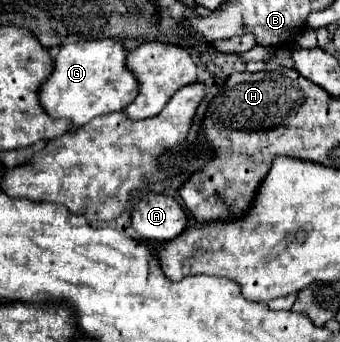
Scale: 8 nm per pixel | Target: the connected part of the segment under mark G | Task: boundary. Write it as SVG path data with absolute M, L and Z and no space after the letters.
M97 39L61 45L53 57L53 71L39 89L39 101L49 117L71 121L73 127L85 125L93 117L123 111L139 89L135 77L125 67L127 51L119 39Z

